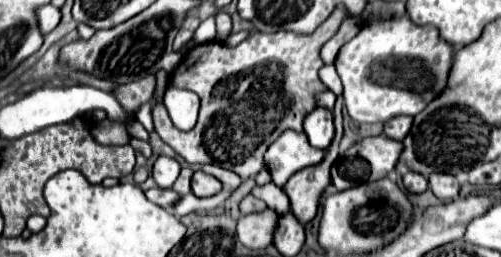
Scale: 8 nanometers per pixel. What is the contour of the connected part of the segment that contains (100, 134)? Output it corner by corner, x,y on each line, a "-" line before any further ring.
111,120
95,124
93,136
101,144
129,144
129,140
125,140
125,124
111,124

